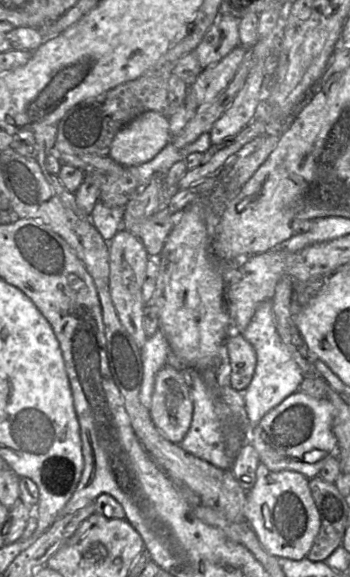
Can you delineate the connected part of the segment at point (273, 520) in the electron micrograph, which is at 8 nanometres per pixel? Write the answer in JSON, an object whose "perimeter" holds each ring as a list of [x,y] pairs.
{"perimeter":[[[261,462],[256,469],[255,484],[246,492],[244,516],[269,554],[291,560],[306,558],[320,530],[320,516],[309,479],[295,471],[270,471]]]}

